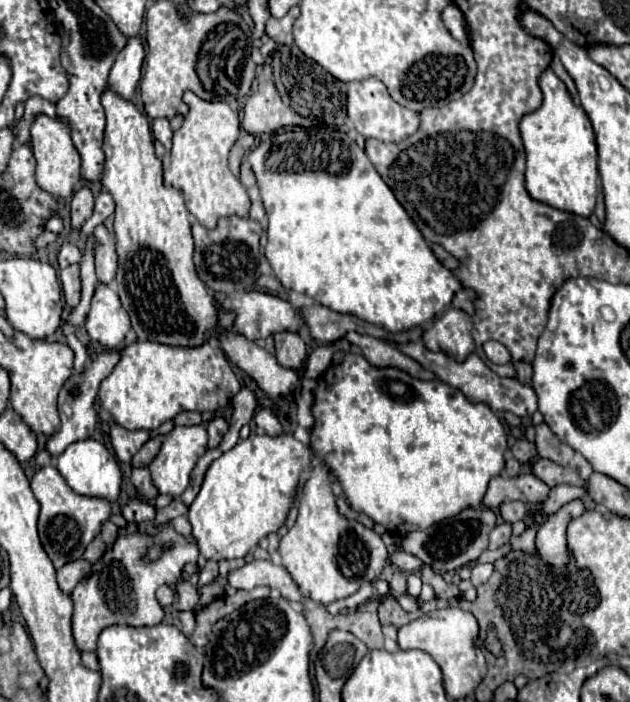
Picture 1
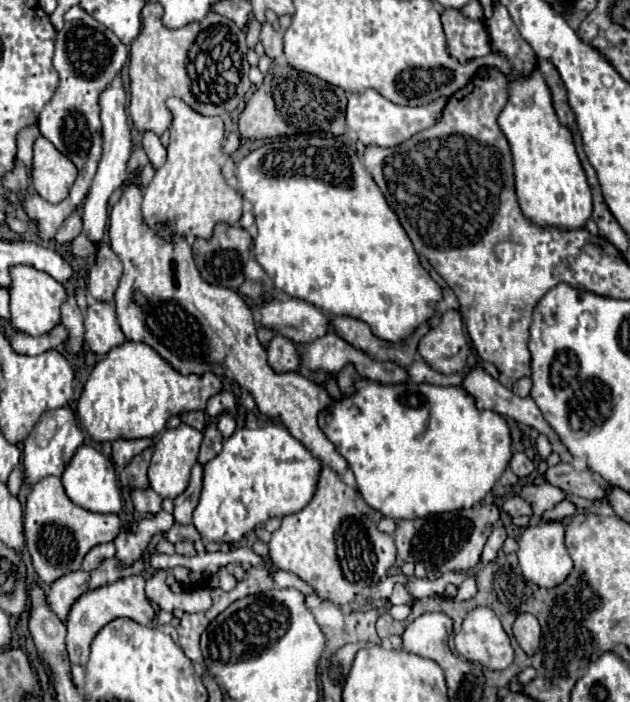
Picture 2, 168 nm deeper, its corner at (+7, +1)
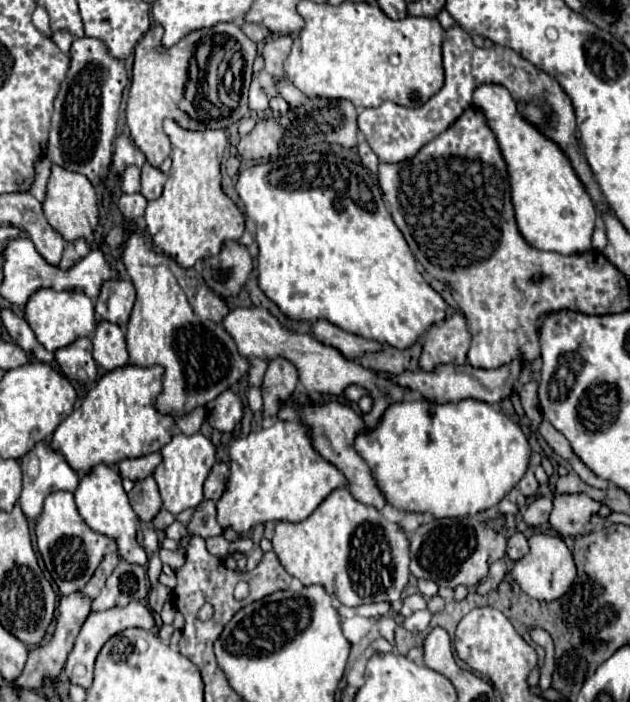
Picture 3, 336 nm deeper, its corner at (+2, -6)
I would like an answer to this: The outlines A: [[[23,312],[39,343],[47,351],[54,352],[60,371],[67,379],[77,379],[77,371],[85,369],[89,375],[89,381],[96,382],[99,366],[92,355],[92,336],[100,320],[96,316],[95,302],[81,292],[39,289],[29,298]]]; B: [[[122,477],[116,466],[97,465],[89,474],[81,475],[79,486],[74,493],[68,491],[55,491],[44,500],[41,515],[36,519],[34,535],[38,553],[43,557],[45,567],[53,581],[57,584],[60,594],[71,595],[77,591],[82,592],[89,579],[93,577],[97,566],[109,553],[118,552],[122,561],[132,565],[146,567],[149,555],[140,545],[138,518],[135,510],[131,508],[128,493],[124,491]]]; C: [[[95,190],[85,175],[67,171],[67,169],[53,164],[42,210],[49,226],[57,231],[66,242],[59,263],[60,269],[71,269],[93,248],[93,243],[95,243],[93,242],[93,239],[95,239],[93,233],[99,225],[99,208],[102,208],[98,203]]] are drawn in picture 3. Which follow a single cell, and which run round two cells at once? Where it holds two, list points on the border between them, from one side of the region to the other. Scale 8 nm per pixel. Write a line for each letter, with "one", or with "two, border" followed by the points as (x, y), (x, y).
A: two, border (91, 338), (80, 336), (66, 346), (53, 351)
B: two, border (74, 493), (73, 497), (76, 508), (82, 520), (96, 532), (111, 538), (118, 551)
C: two, border (66, 242), (82, 238), (92, 245)

